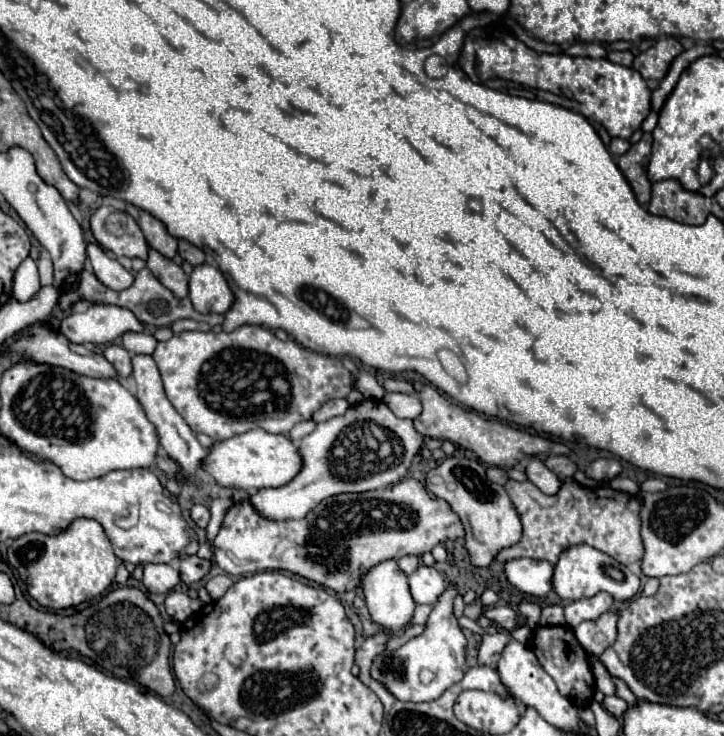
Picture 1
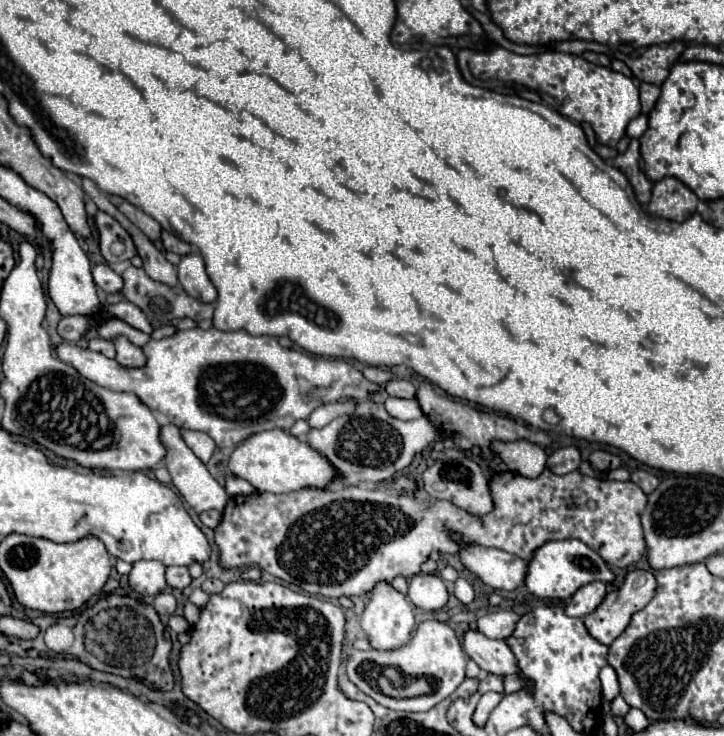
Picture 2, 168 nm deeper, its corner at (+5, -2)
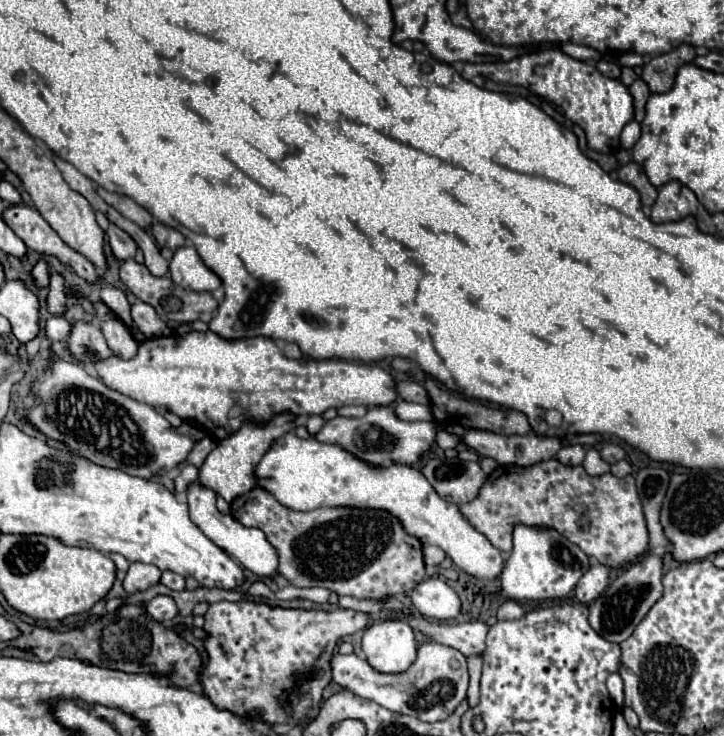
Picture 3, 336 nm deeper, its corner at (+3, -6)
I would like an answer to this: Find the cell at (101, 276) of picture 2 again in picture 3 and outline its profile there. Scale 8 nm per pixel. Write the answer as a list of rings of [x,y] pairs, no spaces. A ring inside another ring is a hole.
[[[102,287],[100,289],[100,299],[128,325],[128,329],[134,327],[134,321],[130,317],[130,303],[126,299],[126,295],[120,289],[114,287]]]

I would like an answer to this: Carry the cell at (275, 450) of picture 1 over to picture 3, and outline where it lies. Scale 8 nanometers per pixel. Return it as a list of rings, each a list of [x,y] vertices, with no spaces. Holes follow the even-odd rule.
[[[286,433],[278,441],[274,441],[270,451],[258,463],[256,479],[258,479],[258,485],[262,489],[270,491],[288,509],[312,511],[318,507],[356,507],[356,509],[368,507],[368,509],[388,511],[390,515],[398,517],[398,521],[402,521],[402,527],[406,529],[406,533],[418,537],[420,543],[438,545],[454,561],[456,567],[460,567],[462,571],[466,571],[474,577],[496,579],[500,575],[500,571],[504,569],[504,559],[502,559],[500,551],[494,549],[494,545],[482,533],[478,533],[466,521],[466,517],[462,517],[458,505],[444,501],[434,491],[434,487],[426,481],[426,477],[414,467],[408,467],[408,465],[390,465],[390,467],[366,465],[366,461],[358,461],[358,457],[354,457],[352,453],[346,453],[346,449],[342,449],[340,445],[326,445],[326,443],[316,441],[314,437],[300,439],[294,433]]]

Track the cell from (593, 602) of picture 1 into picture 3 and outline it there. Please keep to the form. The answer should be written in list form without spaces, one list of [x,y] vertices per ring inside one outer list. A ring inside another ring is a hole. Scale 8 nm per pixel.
[[[594,565],[590,567],[578,581],[574,593],[576,599],[584,605],[592,603],[604,589],[608,587],[608,567],[606,565]]]

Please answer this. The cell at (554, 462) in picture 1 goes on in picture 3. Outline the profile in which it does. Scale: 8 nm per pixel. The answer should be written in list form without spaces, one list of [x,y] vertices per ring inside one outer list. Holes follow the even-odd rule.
[[[568,445],[558,451],[558,461],[564,465],[580,465],[584,461],[584,447],[582,445]]]

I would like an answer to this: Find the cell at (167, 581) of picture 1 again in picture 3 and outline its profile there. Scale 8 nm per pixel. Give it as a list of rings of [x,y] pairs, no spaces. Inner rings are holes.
[[[136,561],[136,563],[130,563],[130,569],[126,573],[122,587],[124,587],[126,593],[146,591],[150,585],[160,583],[160,575],[162,575],[162,571],[156,565]]]

